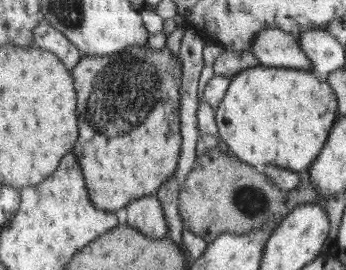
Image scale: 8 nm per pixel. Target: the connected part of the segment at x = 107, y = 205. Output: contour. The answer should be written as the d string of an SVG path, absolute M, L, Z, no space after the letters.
M148 43L130 46L110 56L84 56L72 72L80 115L79 140L74 153L82 157L81 166L94 205L98 209L115 212L124 209L132 200L156 194L176 173L181 160L181 57L176 57L168 47L157 50Z

